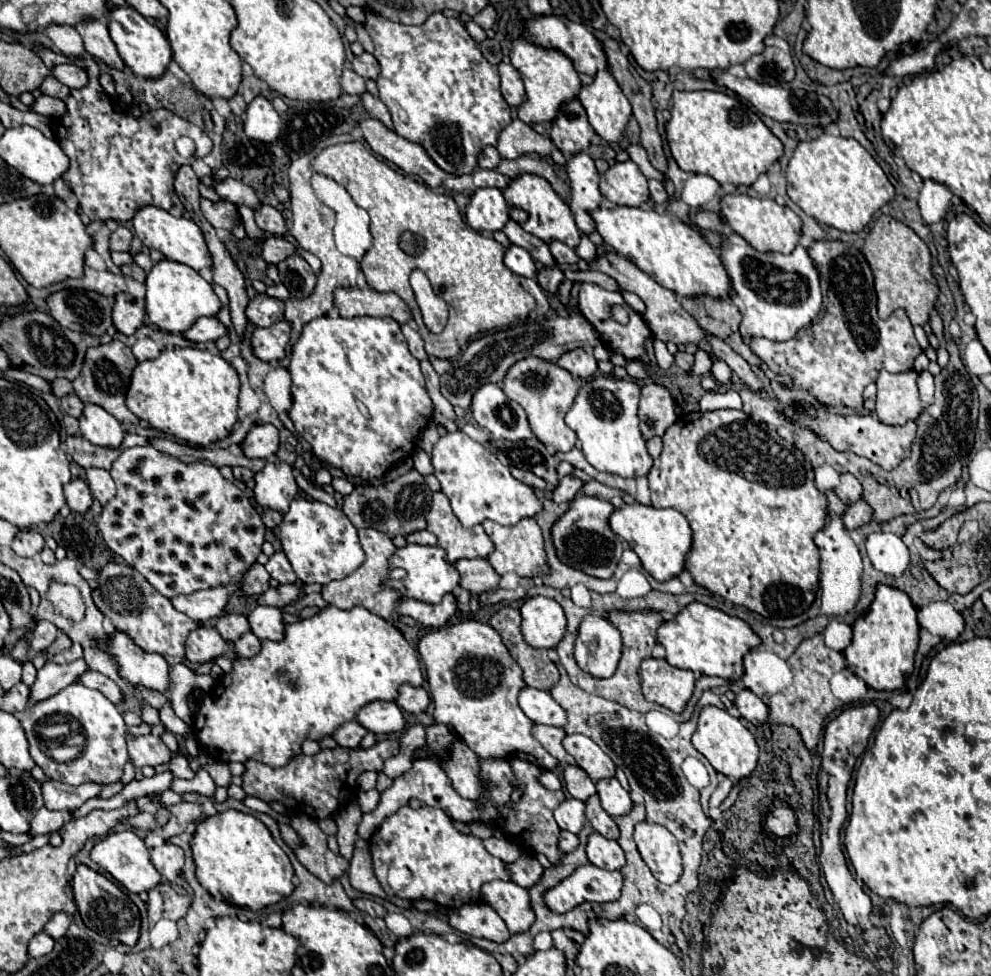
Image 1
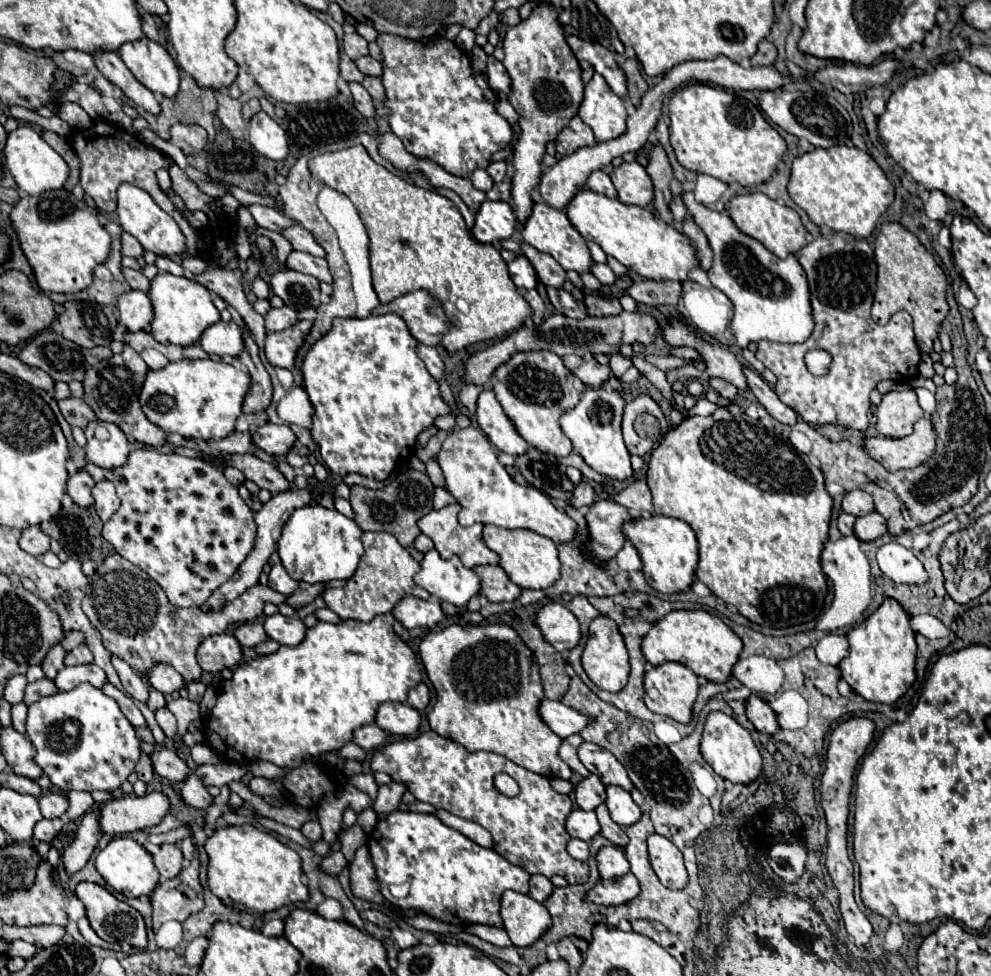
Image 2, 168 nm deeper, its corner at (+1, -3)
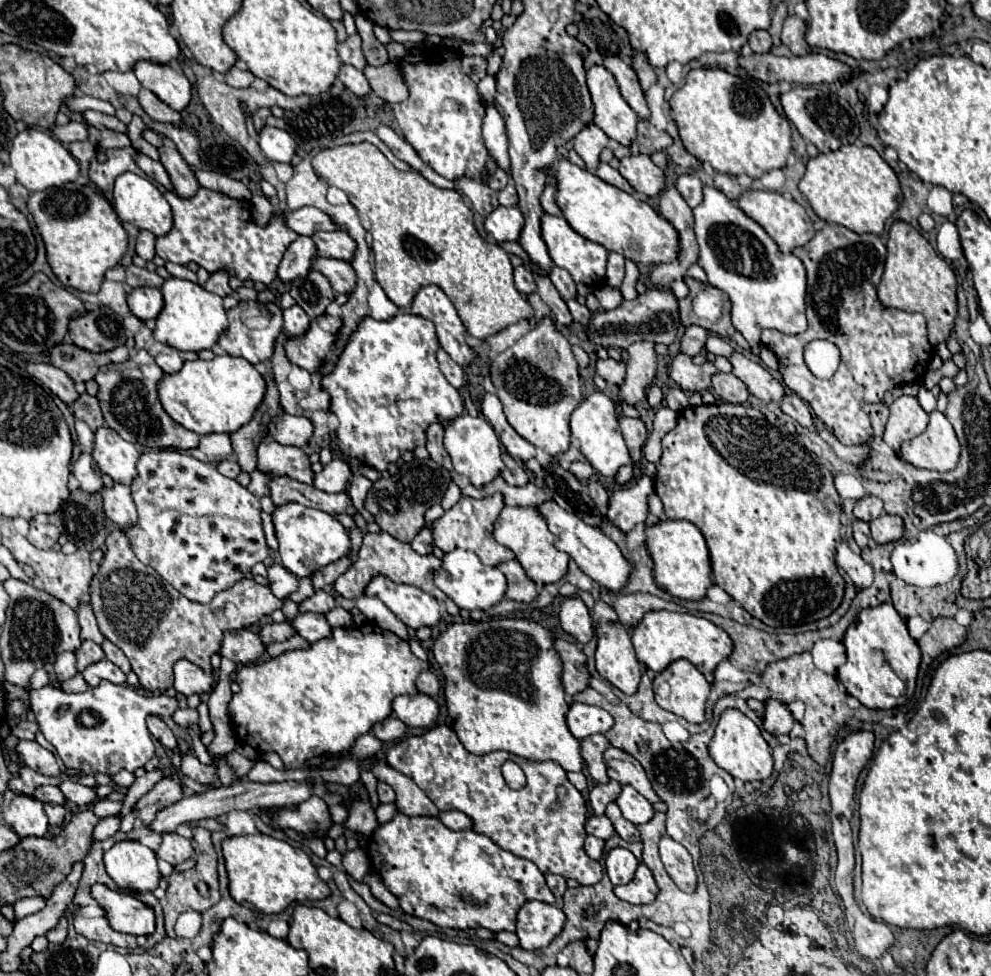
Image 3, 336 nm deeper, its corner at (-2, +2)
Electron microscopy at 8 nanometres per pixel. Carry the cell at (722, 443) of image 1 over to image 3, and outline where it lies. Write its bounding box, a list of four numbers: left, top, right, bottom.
[655,403,845,627]

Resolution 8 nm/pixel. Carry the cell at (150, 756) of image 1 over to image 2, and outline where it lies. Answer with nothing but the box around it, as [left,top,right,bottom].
[150,748,192,782]

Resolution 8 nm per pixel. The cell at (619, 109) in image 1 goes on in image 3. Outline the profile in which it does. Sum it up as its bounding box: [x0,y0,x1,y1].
[587,65,639,145]

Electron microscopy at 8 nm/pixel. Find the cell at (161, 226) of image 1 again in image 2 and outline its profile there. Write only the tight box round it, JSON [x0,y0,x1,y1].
[116,182,186,256]

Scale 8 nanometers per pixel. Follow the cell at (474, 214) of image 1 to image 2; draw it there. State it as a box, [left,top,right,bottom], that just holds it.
[472,200,516,242]

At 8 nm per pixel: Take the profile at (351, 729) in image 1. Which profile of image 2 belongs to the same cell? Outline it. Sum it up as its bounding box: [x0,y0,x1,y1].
[354,724,388,750]

